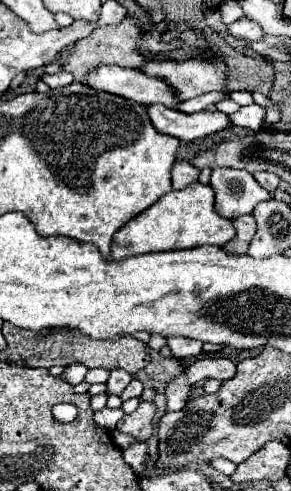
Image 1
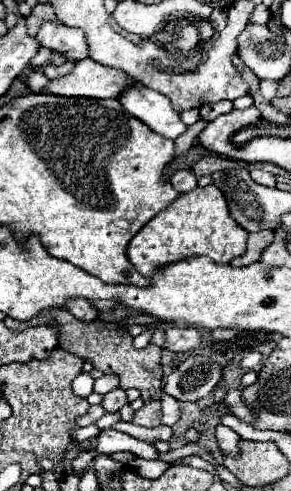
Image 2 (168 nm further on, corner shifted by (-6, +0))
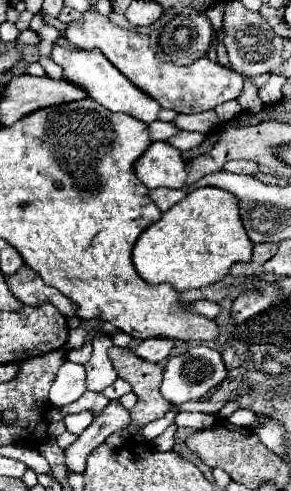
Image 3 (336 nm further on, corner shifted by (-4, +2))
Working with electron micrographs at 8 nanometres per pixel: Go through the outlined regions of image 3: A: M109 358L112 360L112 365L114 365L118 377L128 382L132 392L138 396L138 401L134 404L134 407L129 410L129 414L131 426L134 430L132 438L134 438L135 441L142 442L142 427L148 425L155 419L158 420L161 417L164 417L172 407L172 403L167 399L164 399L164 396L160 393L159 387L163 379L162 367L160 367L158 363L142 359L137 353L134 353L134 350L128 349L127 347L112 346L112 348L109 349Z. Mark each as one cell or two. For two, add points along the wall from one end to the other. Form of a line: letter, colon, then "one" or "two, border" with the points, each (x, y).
A: one

